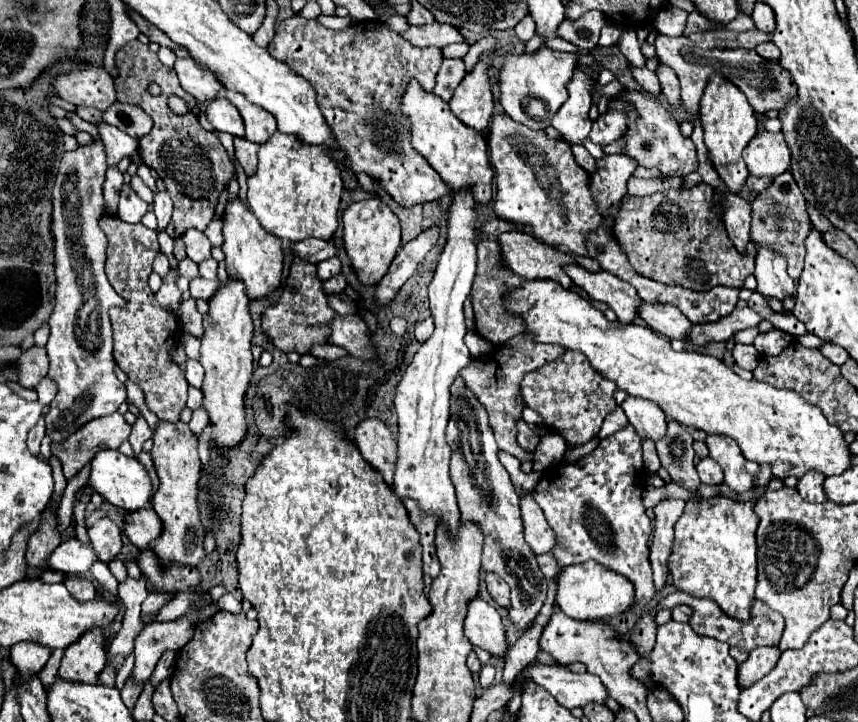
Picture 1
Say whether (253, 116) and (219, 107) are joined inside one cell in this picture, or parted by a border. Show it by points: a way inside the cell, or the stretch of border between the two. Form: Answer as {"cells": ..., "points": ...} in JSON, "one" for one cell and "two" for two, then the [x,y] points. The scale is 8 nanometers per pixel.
{"cells":"two","points":[[223,93],[225,97],[238,109],[240,116],[242,116],[243,118],[245,124],[244,137]]}

